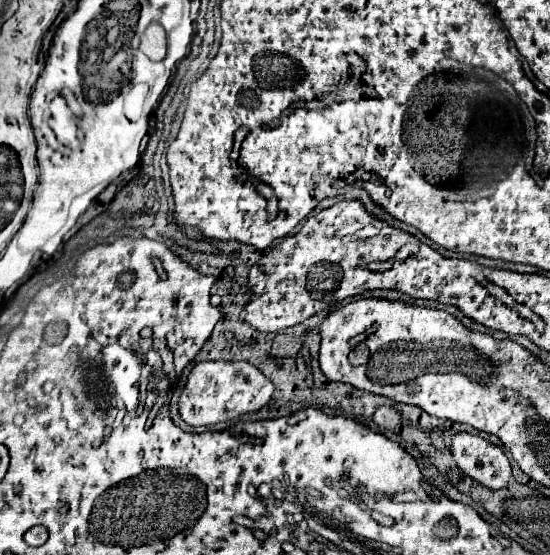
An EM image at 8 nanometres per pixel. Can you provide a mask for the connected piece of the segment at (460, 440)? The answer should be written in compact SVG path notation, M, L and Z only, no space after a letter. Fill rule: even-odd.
M468 432L456 434L452 440L452 454L458 468L486 488L500 490L512 476L512 466L506 454L480 436Z

